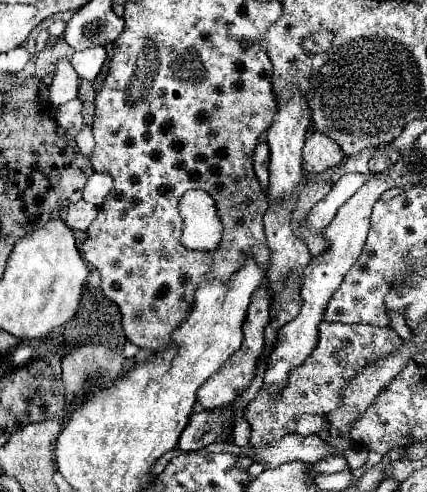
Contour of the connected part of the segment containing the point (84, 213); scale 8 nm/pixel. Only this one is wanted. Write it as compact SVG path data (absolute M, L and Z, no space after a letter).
M78 201L78 203L74 203L74 205L68 207L66 225L68 225L70 229L86 231L96 213L98 213L98 207L90 205L90 203L86 203L86 201Z

